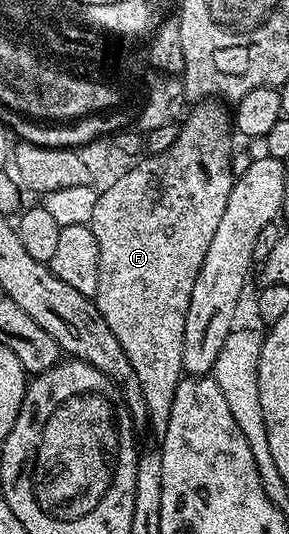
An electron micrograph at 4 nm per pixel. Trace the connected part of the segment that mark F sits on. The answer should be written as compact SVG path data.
M205 98L191 105L192 109L185 120L179 123L177 141L164 153L145 155L137 162L128 174L119 178L114 186L99 193L97 204L94 206L90 227L98 242L98 286L94 303L99 310L106 326L113 331L115 338L121 343L126 357L138 374L139 385L142 386L143 397L146 398L146 409L149 411L149 426L151 435L163 438L166 426L170 422L170 410L174 406L174 390L178 390L182 377L185 375L182 362L182 338L186 326L186 310L190 306L190 294L194 290L194 282L198 278L198 270L202 270L202 262L206 258L206 250L210 250L210 241L214 238L214 230L218 230L218 221L222 219L222 210L226 210L226 202L230 198L233 177L231 174L231 158L234 145L230 140L232 135L232 118L228 109Z

